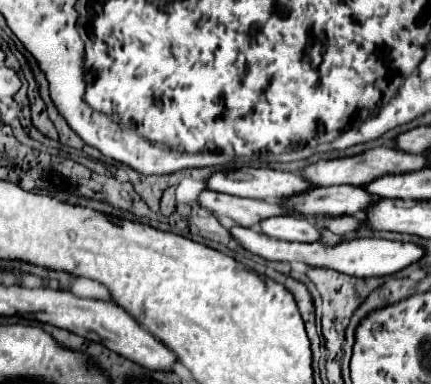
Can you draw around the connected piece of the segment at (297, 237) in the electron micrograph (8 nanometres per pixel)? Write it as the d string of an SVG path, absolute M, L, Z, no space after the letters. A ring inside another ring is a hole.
M269 217L261 221L261 229L265 235L273 239L283 239L283 241L313 243L321 239L319 227L313 221L301 219L301 217Z

